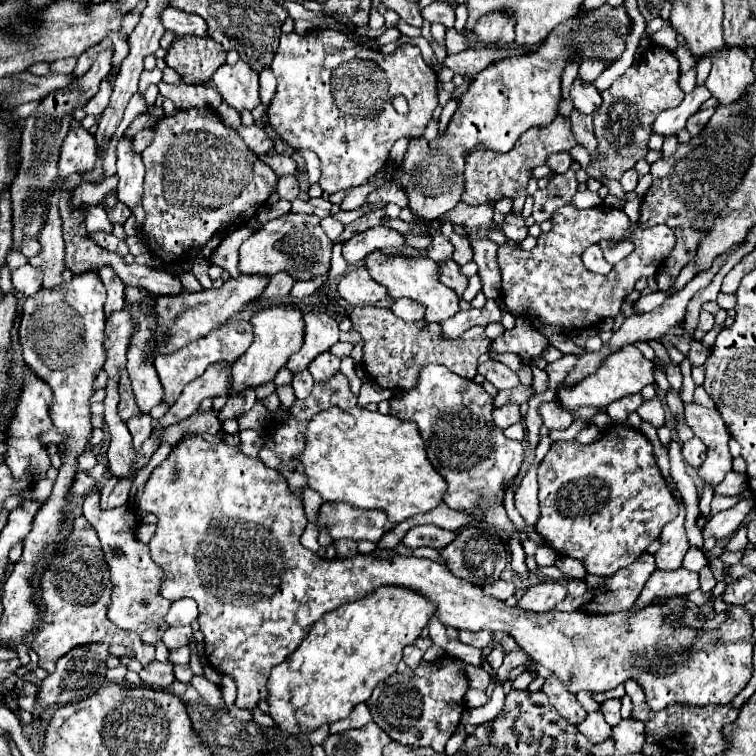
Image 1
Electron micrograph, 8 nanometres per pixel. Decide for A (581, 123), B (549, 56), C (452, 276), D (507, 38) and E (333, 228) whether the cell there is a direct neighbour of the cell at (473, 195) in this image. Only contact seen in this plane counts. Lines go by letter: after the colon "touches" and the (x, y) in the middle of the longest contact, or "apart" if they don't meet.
A: touches (571, 130)
B: touches (499, 151)
C: apart
D: apart
E: apart

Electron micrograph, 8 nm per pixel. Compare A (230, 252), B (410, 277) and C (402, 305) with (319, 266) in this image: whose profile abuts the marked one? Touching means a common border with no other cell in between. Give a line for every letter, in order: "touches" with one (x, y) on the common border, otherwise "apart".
A: touches (239, 247)
B: apart
C: apart

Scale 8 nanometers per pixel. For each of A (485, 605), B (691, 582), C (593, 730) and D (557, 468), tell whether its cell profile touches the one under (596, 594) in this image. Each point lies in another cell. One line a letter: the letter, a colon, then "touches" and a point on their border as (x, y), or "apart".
A: touches (591, 613)
B: touches (641, 589)
C: apart
D: touches (623, 567)

